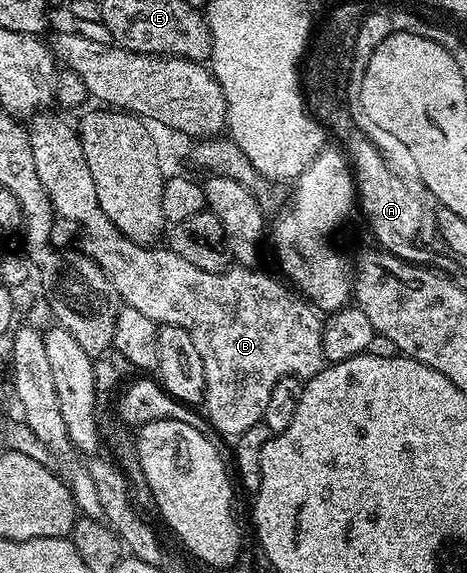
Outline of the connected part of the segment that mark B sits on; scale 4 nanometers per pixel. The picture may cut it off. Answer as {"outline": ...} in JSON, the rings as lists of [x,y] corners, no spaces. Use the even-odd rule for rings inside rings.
{"outline":[[[39,111],[30,118],[29,140],[33,163],[37,163],[37,176],[41,178],[41,187],[45,187],[49,195],[51,208],[59,217],[74,221],[81,230],[82,252],[93,263],[97,263],[97,267],[101,267],[115,289],[116,298],[123,305],[137,307],[137,311],[149,315],[149,319],[159,325],[176,325],[189,331],[189,339],[193,339],[197,355],[201,355],[201,367],[205,367],[207,386],[201,405],[209,425],[217,432],[224,433],[228,439],[234,439],[249,431],[249,427],[262,422],[265,403],[269,403],[273,387],[280,379],[310,379],[323,370],[323,322],[310,301],[284,284],[278,276],[275,278],[261,273],[260,268],[227,267],[222,273],[210,273],[201,267],[193,267],[193,263],[181,259],[181,255],[174,253],[170,247],[157,249],[158,247],[148,247],[127,238],[105,215],[97,201],[93,177],[89,163],[85,163],[85,151],[79,142],[78,132],[72,126],[70,129],[57,114],[51,113],[48,117],[45,114],[46,112]]]}

